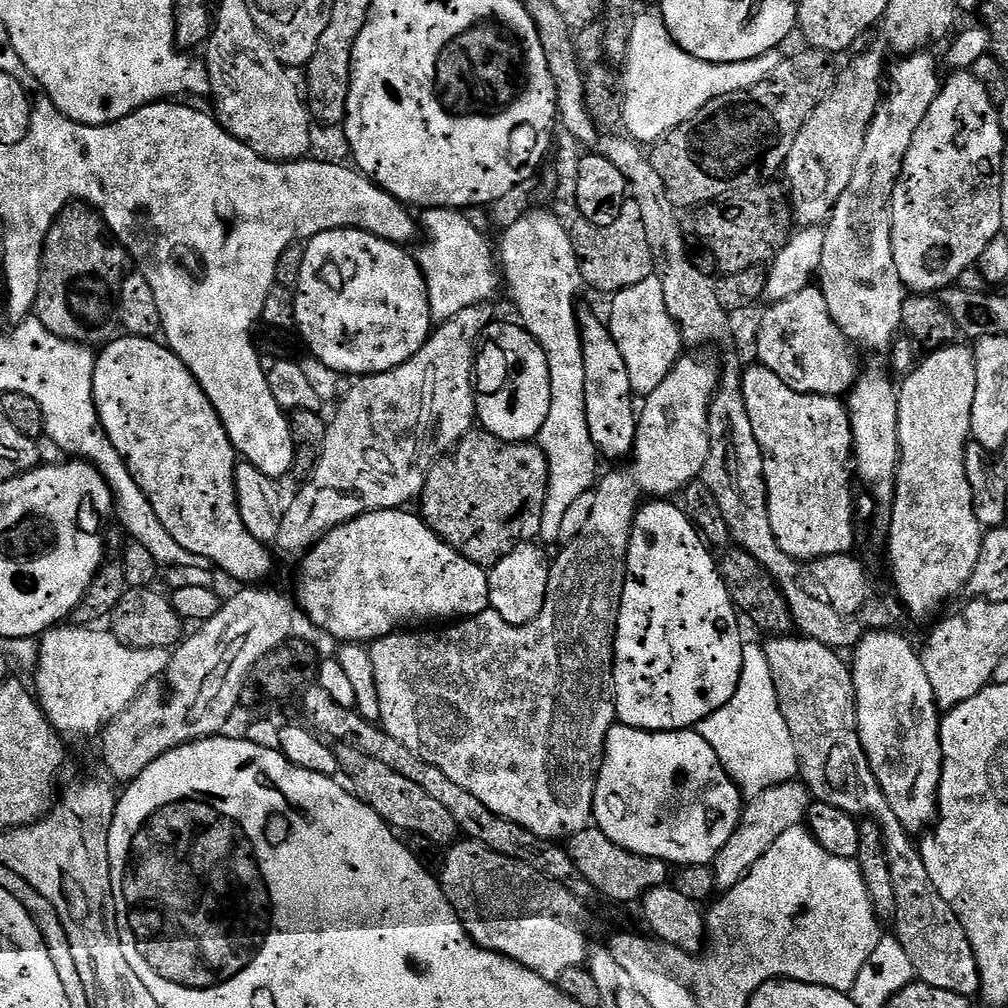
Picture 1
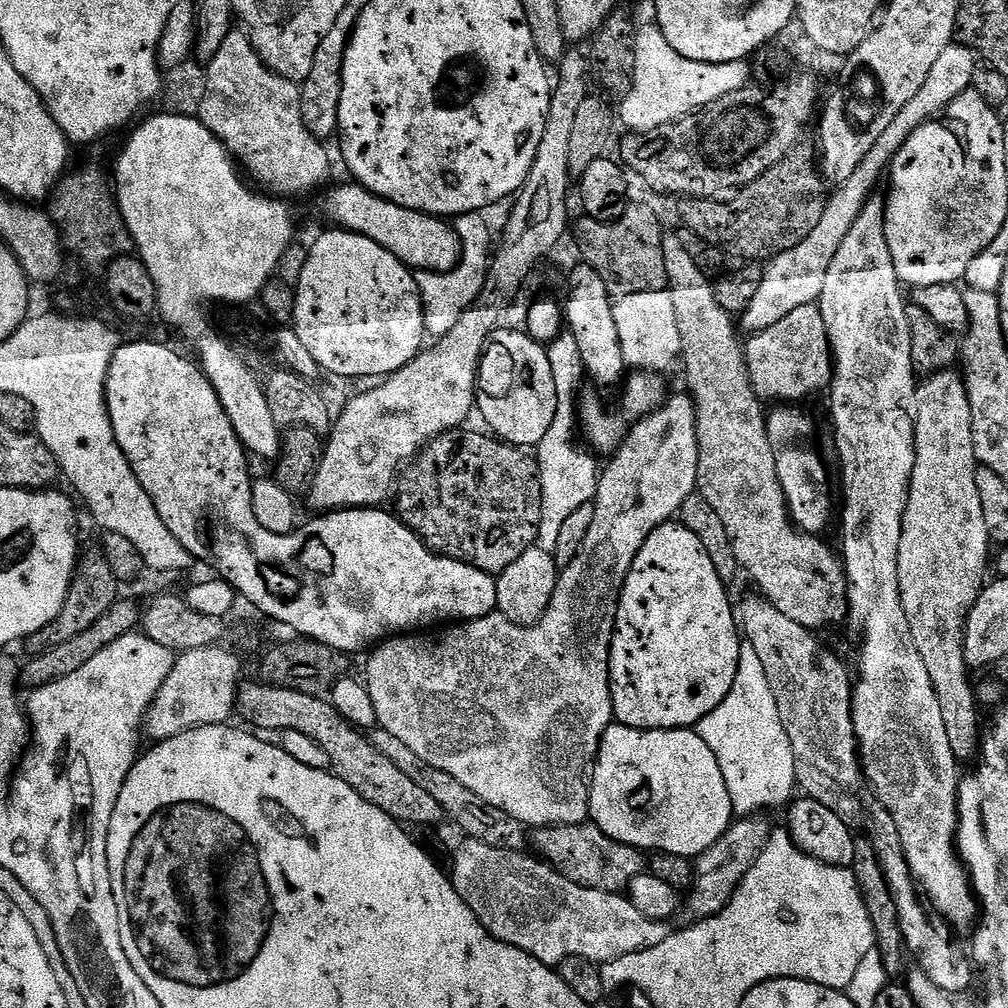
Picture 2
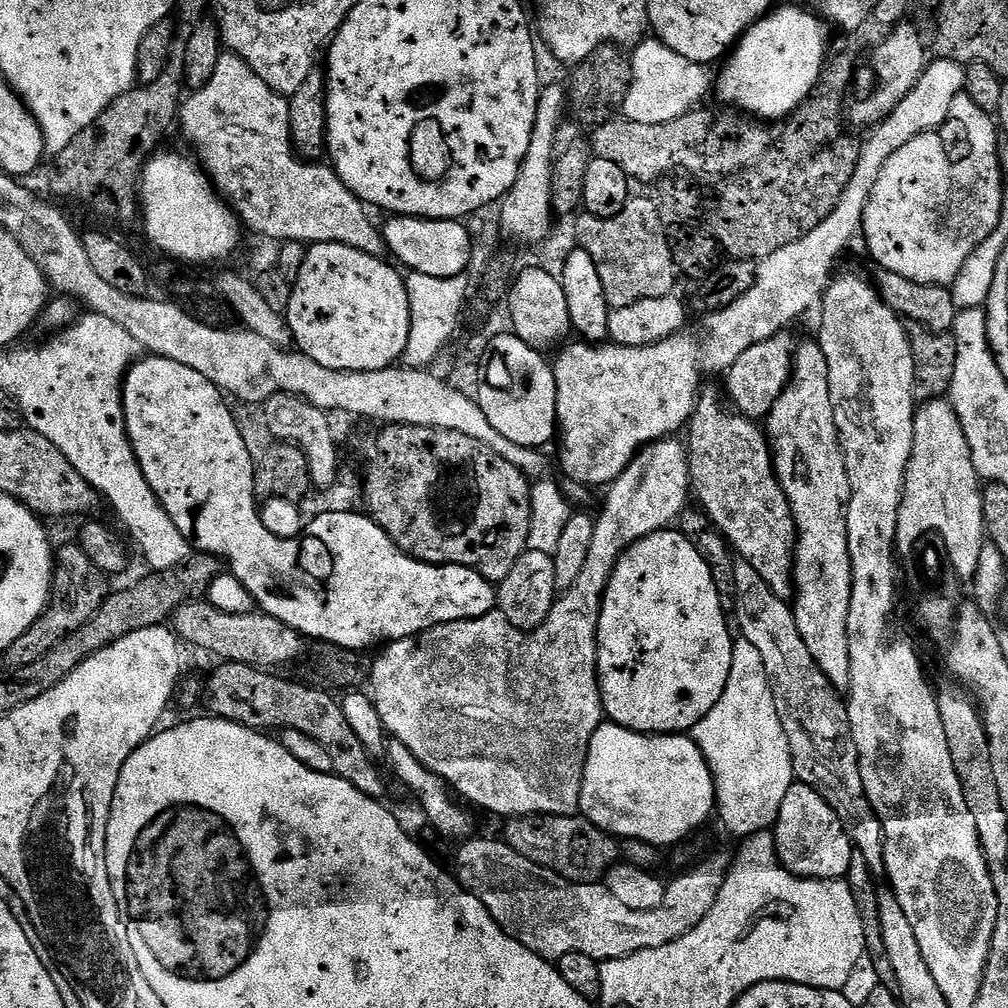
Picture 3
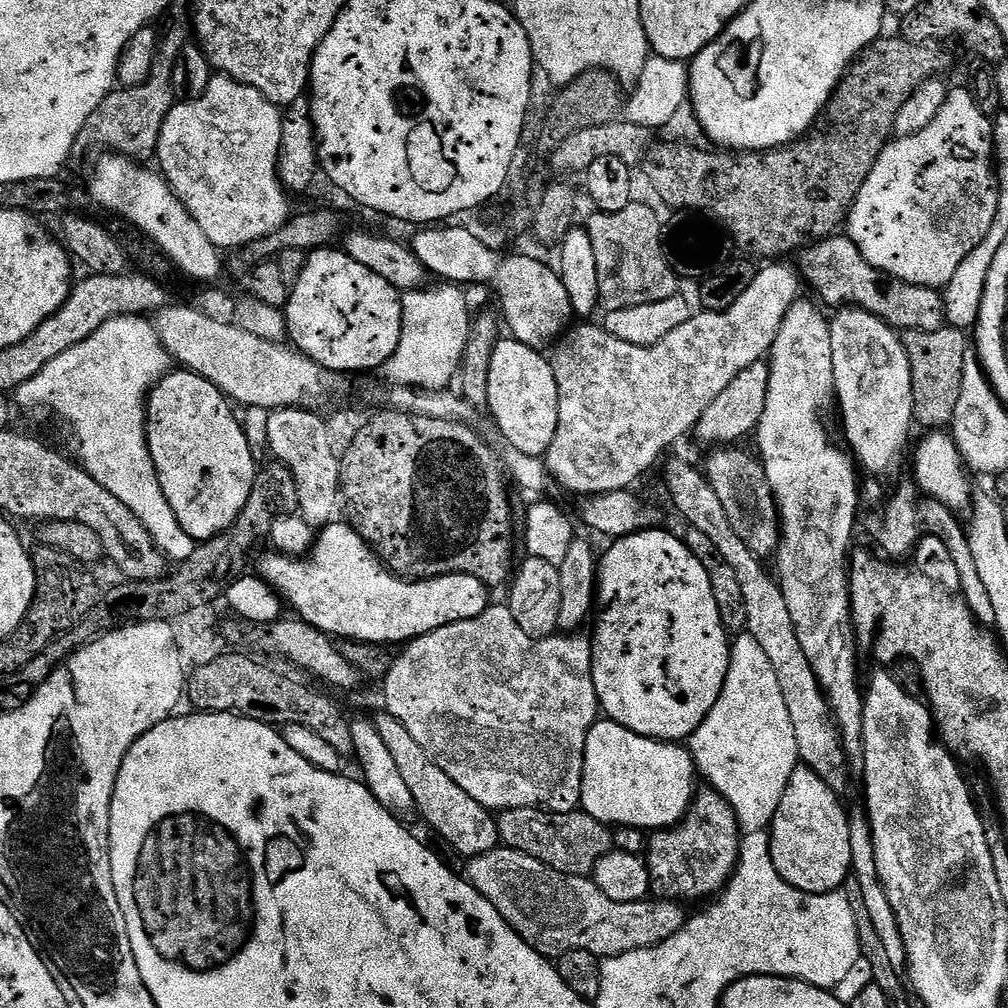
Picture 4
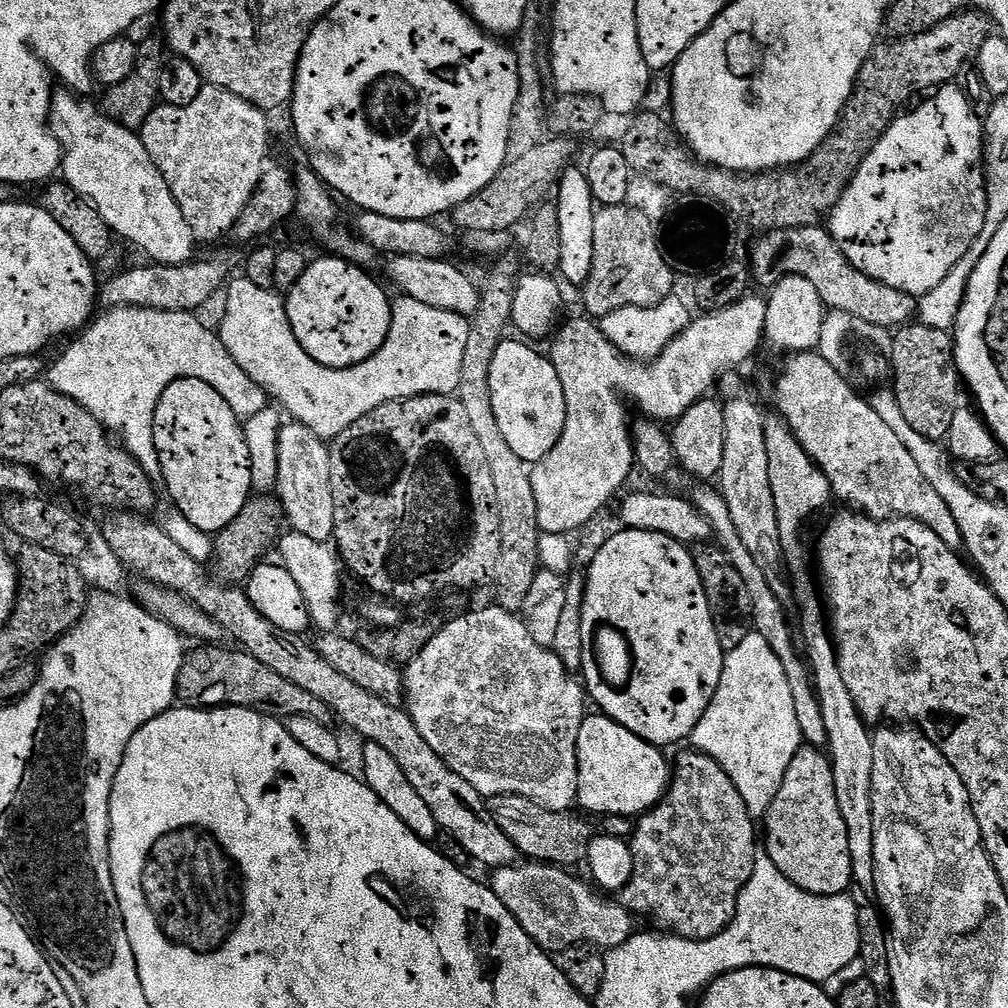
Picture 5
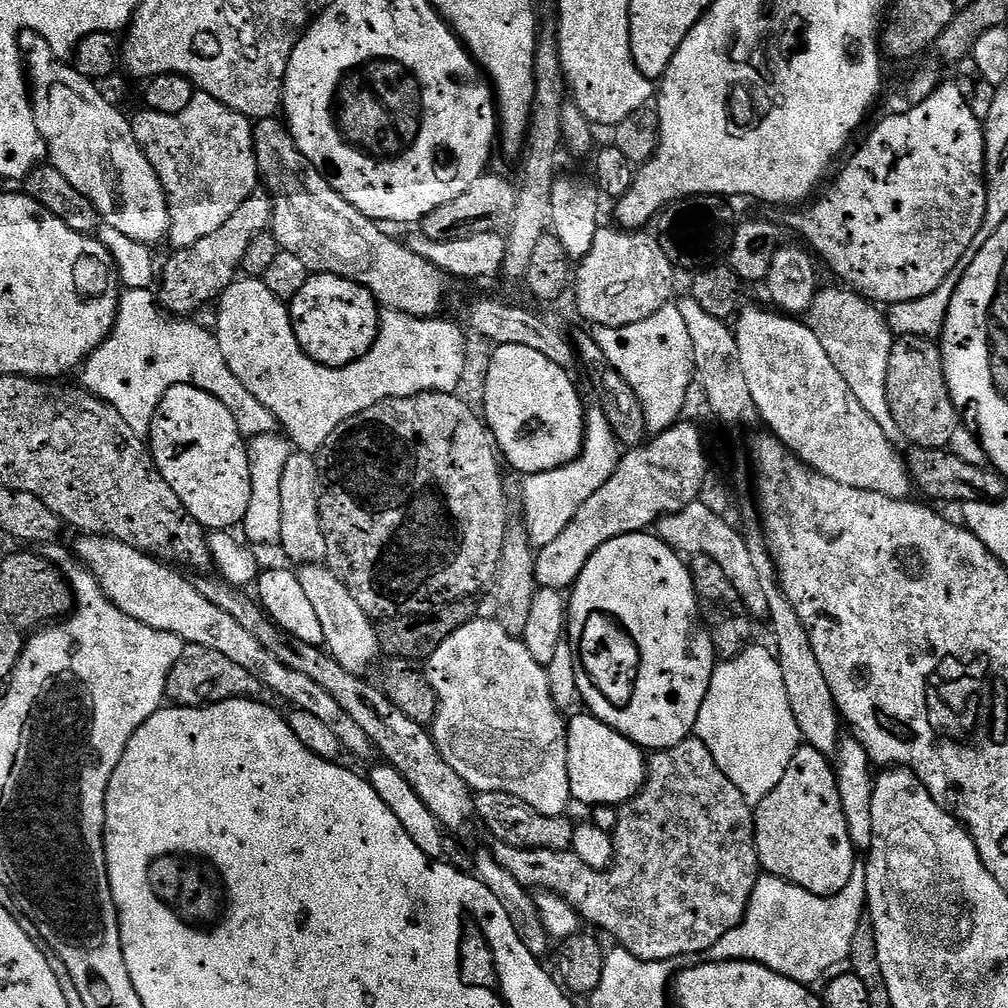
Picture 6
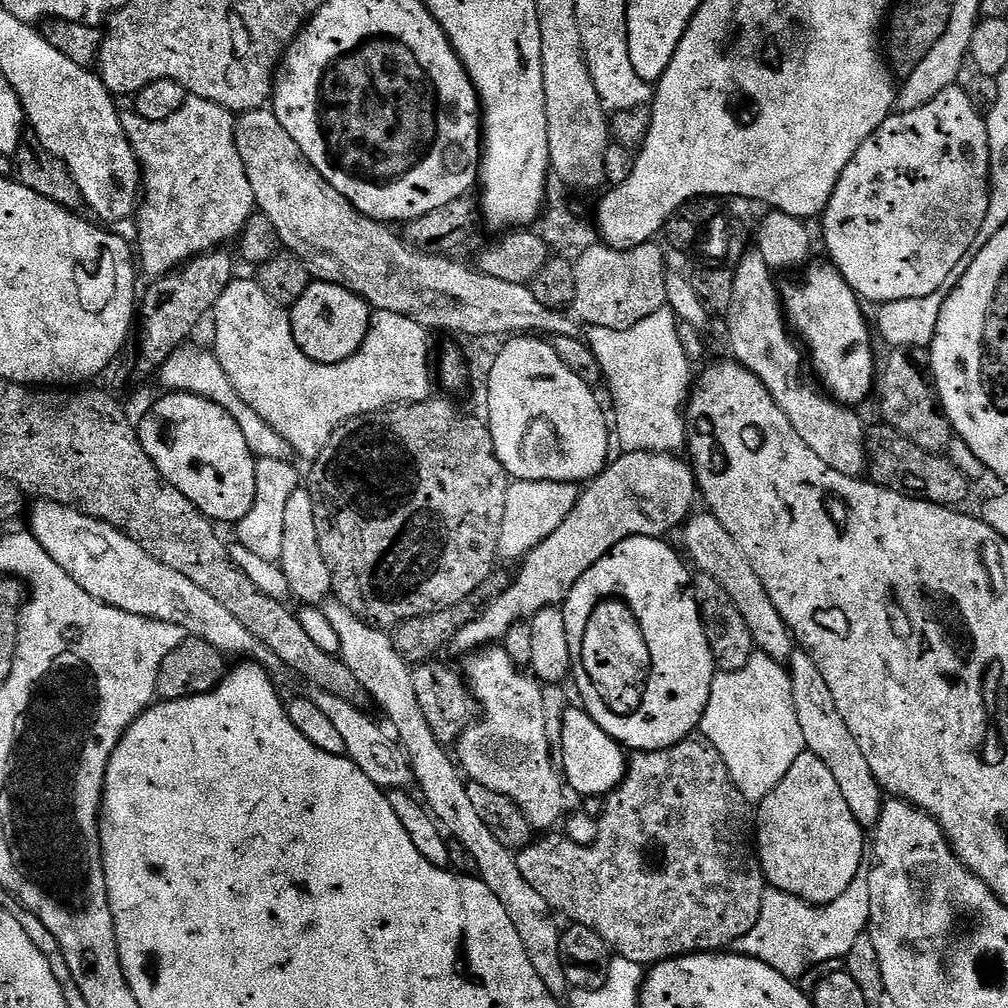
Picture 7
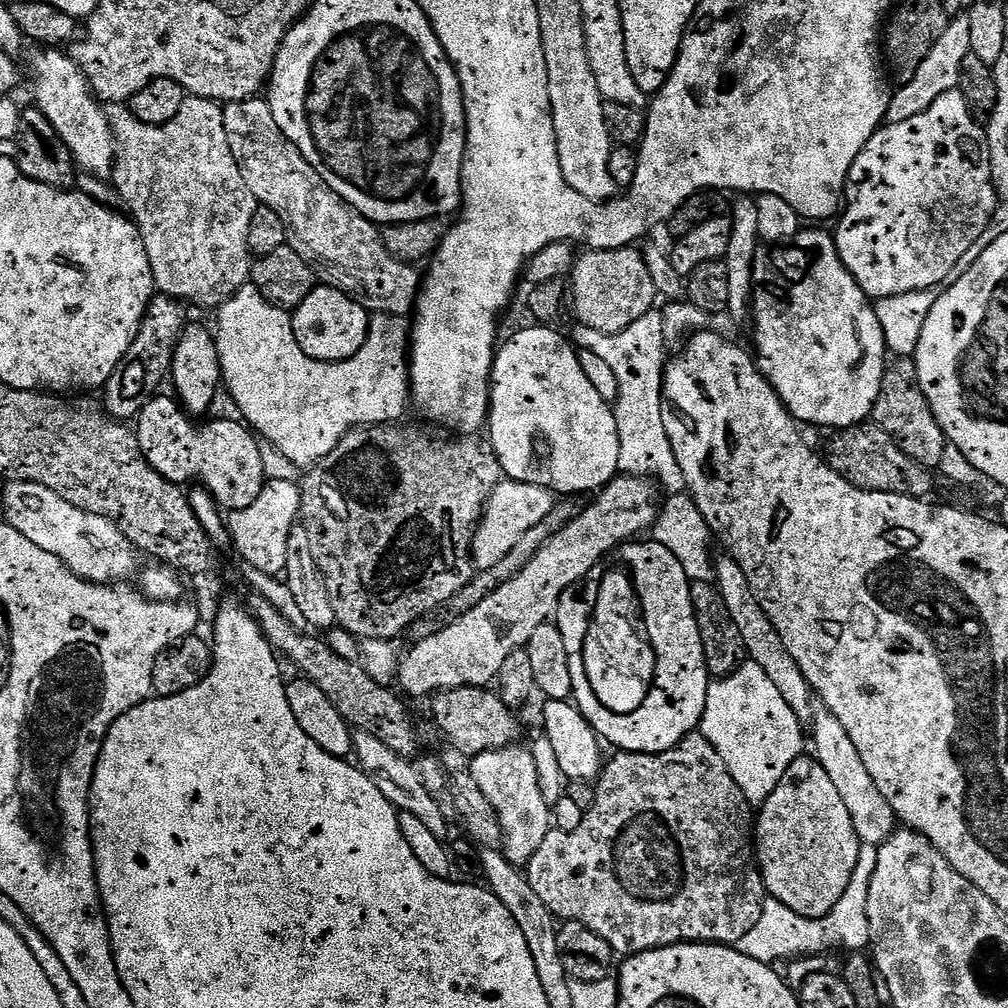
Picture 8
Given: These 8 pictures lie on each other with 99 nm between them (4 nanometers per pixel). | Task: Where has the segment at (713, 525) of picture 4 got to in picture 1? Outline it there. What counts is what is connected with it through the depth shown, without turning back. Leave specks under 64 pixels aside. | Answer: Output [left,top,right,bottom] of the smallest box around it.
[763,634,980,998]

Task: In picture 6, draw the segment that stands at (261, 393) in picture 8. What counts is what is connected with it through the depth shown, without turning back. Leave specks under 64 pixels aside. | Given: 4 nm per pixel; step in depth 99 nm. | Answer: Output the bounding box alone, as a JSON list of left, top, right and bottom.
[214,278,468,453]

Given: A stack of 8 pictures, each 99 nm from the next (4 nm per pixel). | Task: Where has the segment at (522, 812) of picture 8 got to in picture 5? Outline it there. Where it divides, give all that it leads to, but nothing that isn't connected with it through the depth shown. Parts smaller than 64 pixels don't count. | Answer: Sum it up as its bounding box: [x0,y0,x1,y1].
[403,606,586,812]

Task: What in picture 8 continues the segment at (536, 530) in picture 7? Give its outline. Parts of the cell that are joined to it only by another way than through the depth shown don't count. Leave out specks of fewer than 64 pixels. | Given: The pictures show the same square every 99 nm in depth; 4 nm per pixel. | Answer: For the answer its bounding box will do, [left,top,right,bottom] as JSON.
[472,479,554,569]

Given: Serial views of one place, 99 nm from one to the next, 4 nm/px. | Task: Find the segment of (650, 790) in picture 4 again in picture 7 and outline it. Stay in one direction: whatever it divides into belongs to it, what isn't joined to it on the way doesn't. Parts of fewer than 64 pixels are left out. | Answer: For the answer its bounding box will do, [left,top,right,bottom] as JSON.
[558,706,626,798]

